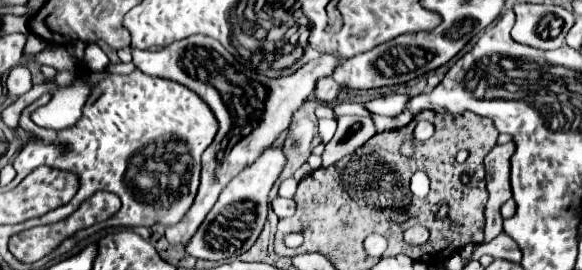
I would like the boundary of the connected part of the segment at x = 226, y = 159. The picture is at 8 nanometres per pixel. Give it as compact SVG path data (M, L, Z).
M203 34L177 40L165 48L157 48L157 50L133 48L131 52L133 52L133 64L141 72L149 76L177 80L187 88L193 88L193 92L197 92L209 104L209 108L213 108L213 114L217 116L219 122L219 132L213 144L203 154L203 172L201 172L201 186L197 198L191 210L187 212L187 216L179 224L167 228L165 238L169 240L169 244L185 244L193 238L199 224L205 220L207 212L217 202L219 192L243 168L253 164L267 146L271 146L277 140L277 136L291 124L293 112L315 90L317 82L325 76L331 76L333 70L343 62L341 56L321 54L319 58L307 62L291 76L267 78L245 68L221 46L221 42Z

